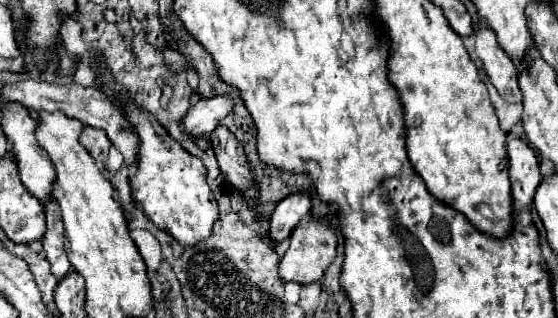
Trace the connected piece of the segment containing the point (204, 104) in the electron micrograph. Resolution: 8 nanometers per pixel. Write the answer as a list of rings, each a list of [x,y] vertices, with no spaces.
[[[213,97],[213,99],[197,99],[191,109],[183,115],[181,127],[191,137],[201,137],[211,133],[223,117],[231,113],[233,101],[227,97]]]

